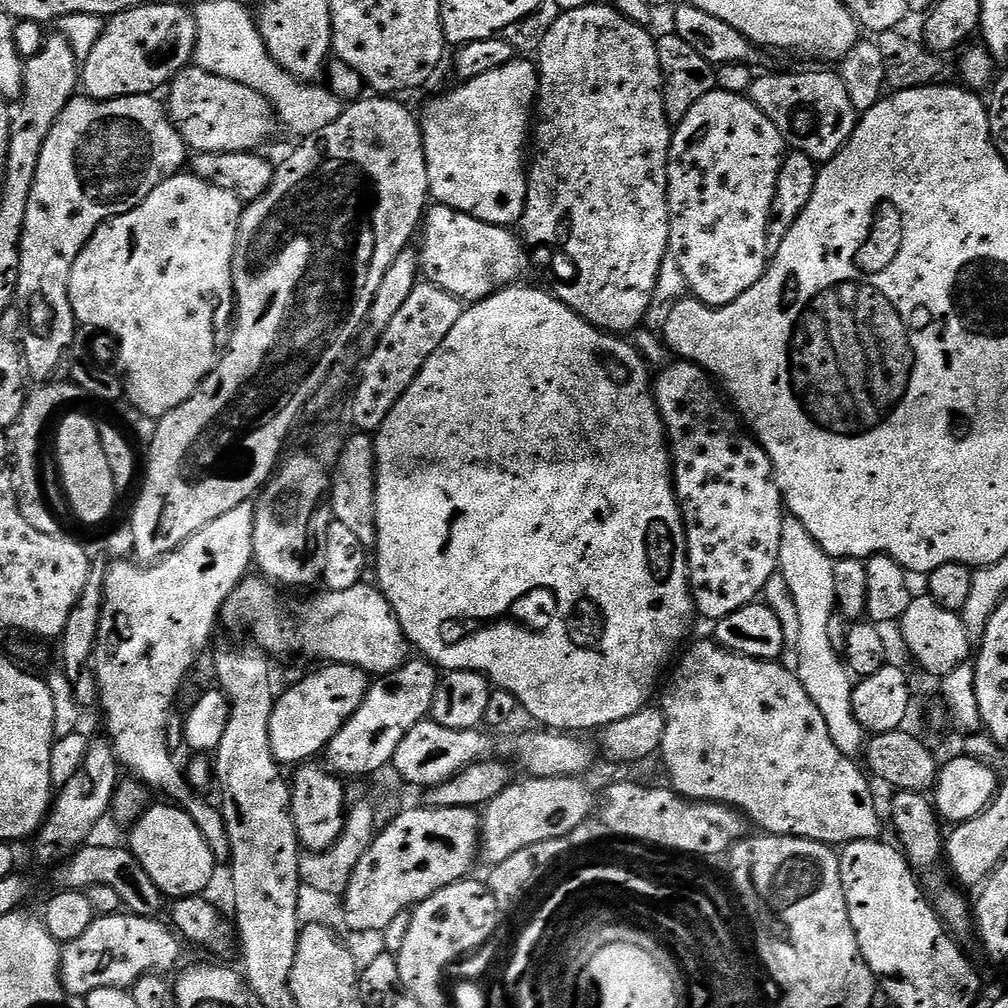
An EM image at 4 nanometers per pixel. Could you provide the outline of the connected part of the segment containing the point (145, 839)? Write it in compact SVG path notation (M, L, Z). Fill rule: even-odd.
M163 803L148 806L131 825L132 837L126 841L127 847L136 855L138 862L142 862L146 874L154 878L154 886L158 886L165 897L179 898L207 893L207 888L212 884L212 875L218 867L216 855L188 812L175 803Z

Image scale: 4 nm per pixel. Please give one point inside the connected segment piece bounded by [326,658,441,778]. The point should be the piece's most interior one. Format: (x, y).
(395, 703)

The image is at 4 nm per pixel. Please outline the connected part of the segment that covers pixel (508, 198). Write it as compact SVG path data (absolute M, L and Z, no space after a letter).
M517 58L478 78L463 81L456 90L430 101L420 112L423 152L426 154L429 195L435 203L468 213L479 221L511 227L524 216L528 193L528 162L524 160L526 138L539 95L539 71L529 59Z

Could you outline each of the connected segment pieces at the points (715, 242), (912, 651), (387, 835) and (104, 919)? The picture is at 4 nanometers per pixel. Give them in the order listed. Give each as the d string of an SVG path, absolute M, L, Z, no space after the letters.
M719 90L706 94L706 98L694 102L694 106L690 106L690 114L686 114L686 118L682 118L682 122L675 125L672 145L668 151L668 221L670 222L668 247L670 254L678 262L678 270L682 270L686 278L691 295L713 310L733 304L742 294L746 294L746 290L750 290L750 286L754 286L754 282L764 277L764 270L768 267L770 259L768 215L774 202L774 190L778 186L778 170L785 155L786 145L778 126L774 126L774 122L770 122L770 118L766 118L766 114L762 114L760 107L752 103L747 95L739 96Z
M927 594L912 599L906 614L898 622L898 628L909 654L917 660L916 664L938 677L950 675L959 664L969 663L973 655L974 640L968 635L964 616L938 606L938 602L934 602L934 598Z
M407 808L385 829L375 833L374 843L355 866L348 888L342 895L342 920L356 932L380 934L398 914L430 898L430 894L465 879L471 873L468 871L471 870L472 863L478 860L478 853L482 848L480 821L476 808Z
M117 914L115 916L97 915L92 924L82 934L82 938L74 938L69 944L63 945L60 953L60 974L64 982L64 991L70 996L86 998L94 990L103 988L131 989L143 976L155 970L157 973L168 974L180 960L179 935L167 923L159 924L159 919L150 916L134 916Z

